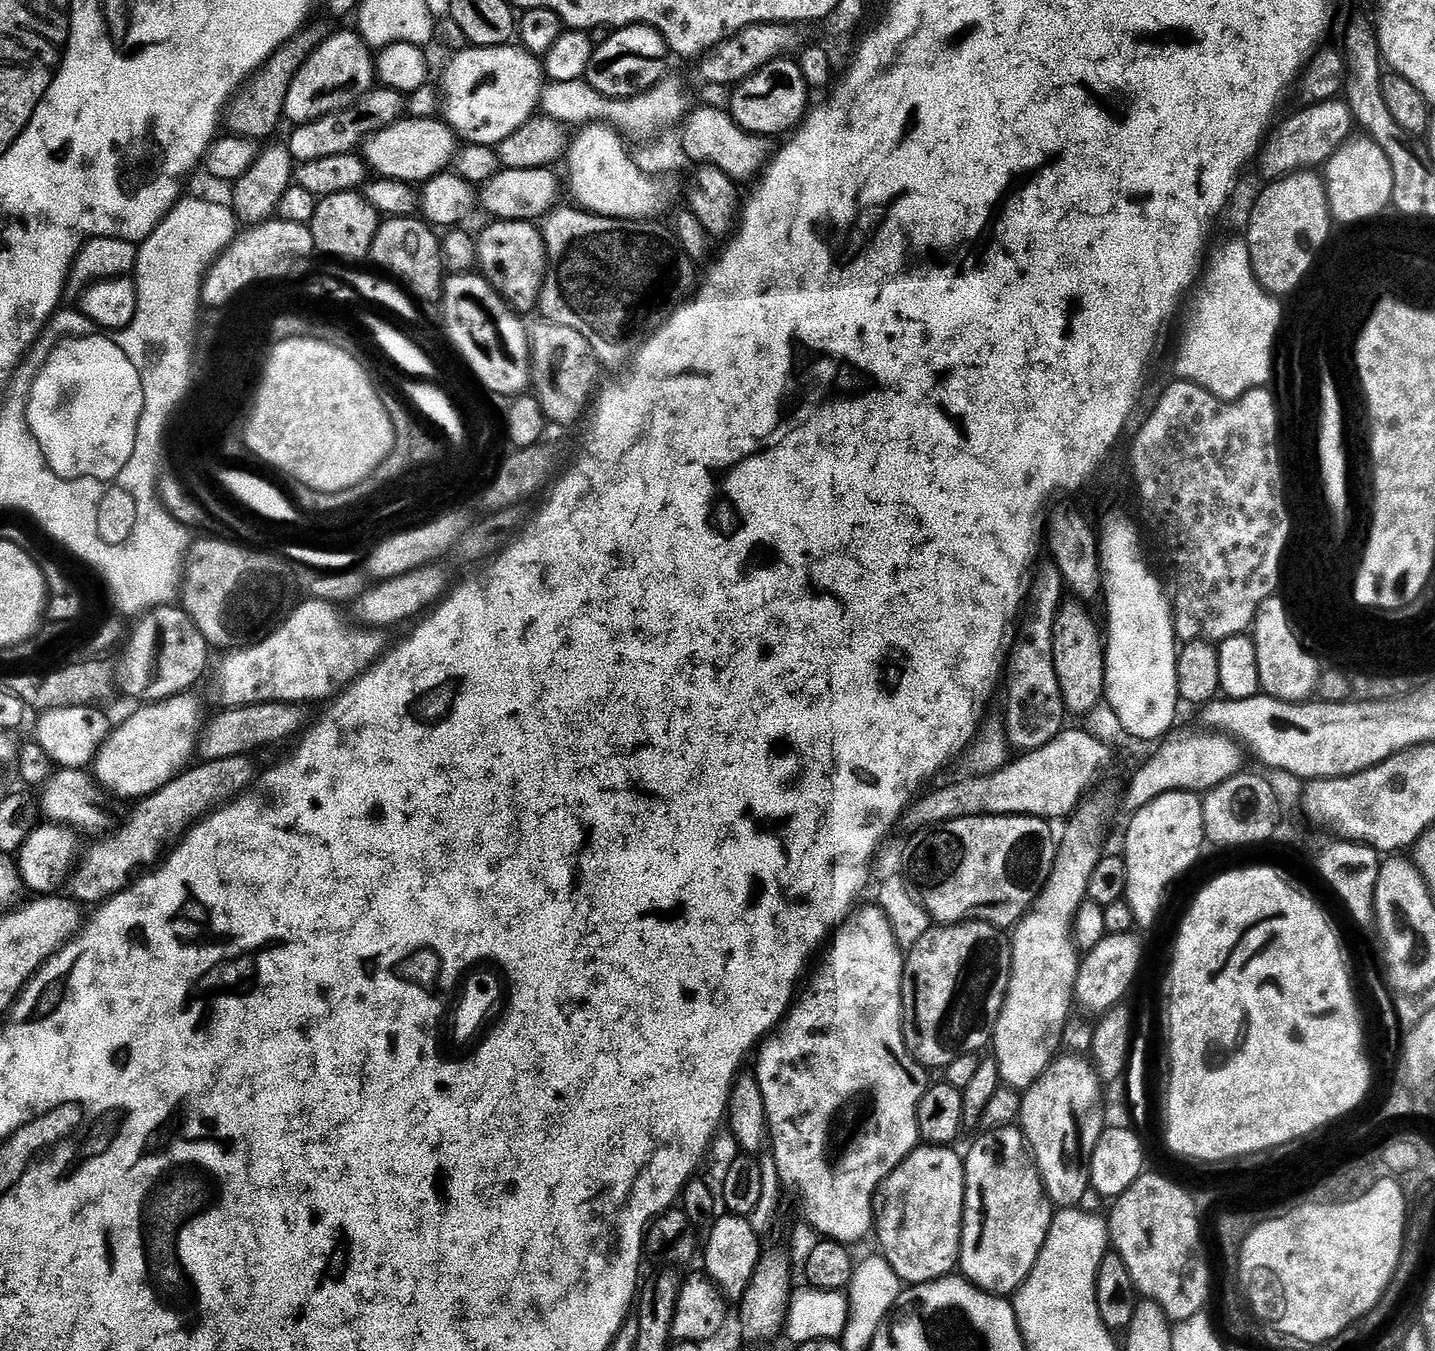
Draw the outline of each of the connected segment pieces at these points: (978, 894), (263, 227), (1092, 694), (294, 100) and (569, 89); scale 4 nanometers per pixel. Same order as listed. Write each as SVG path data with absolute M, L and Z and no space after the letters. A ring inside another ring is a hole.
M998 815L998 820L992 820L990 824L988 822L976 824L972 822L972 817L946 823L948 830L954 832L964 842L966 858L956 878L952 878L952 882L936 890L923 891L922 903L933 923L949 926L976 919L998 930L999 928L1010 930L1030 911L1030 906L1036 899L1034 893L1014 890L1010 888L1010 884L1006 884L1006 878L1004 878L1006 854L1016 852L1014 849L1014 819L1016 817L1016 815ZM972 836L976 836L978 842ZM996 850L998 850L998 864L992 864L992 860L986 860L986 858L994 858Z
M274 218L255 225L246 232L246 234L241 233L232 242L224 256L211 267L208 276L205 277L206 294L210 296L210 302L216 302L221 307L226 305L232 294L236 294L248 282L258 278L258 272L266 272L266 260L270 258L266 256L266 252L280 255L283 252L294 252L298 258L305 258L306 255L315 251L312 229L305 223L302 225L298 222Z
M1070 598L1070 601L1063 601L1055 616L1054 622L1054 654L1052 657L1055 662L1056 677L1059 685L1062 687L1062 694L1065 707L1072 713L1080 712L1080 714L1090 711L1096 705L1103 701L1105 688L1105 641L1101 630L1091 614L1087 611L1087 605Z
M355 31L340 32L337 36L335 33L321 42L308 56L307 62L298 70L284 103L284 115L290 121L298 119L299 116L308 116L311 112L318 112L316 114L346 113L357 105L364 96L373 91L377 84L378 64L374 59L373 49L369 47L367 41Z
M665 77L651 89L633 98L608 98L602 96L585 79L549 83L541 96L541 111L555 120L569 126L582 126L589 123L603 123L616 129L627 139L648 142L655 139L657 132L679 124L689 115L690 94L684 83Z

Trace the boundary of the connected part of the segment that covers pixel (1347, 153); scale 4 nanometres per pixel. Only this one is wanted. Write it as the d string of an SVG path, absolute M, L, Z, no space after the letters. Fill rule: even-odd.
M1363 138L1363 139L1364 140L1360 140L1354 143L1352 146L1351 144L1343 145L1341 148L1339 148L1338 151L1336 151L1334 155L1332 155L1332 157L1324 165L1324 179L1325 179L1325 185L1327 190L1328 203L1331 206L1333 219L1337 223L1346 221L1346 222L1355 222L1356 224L1358 224L1358 223L1364 222L1364 192L1385 192L1388 196L1393 197L1394 174L1393 174L1392 166L1391 166L1391 163L1389 162L1389 158L1387 154L1372 139L1370 138Z

